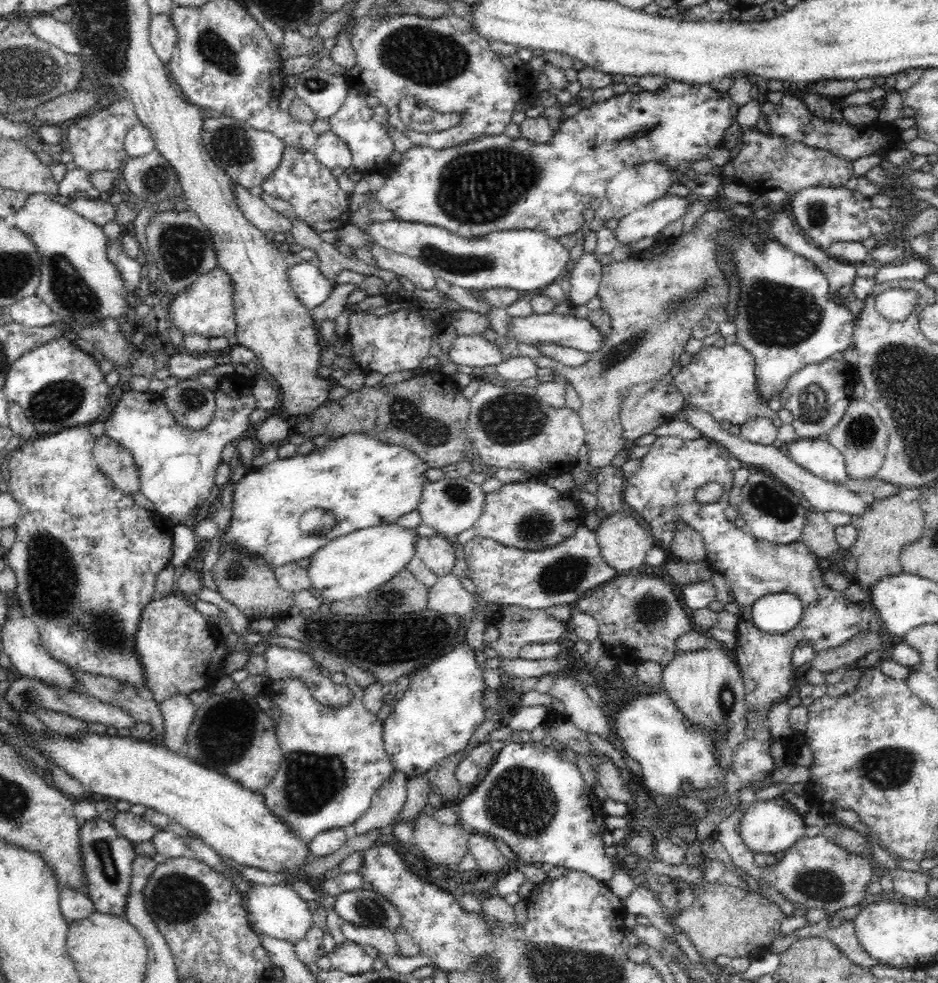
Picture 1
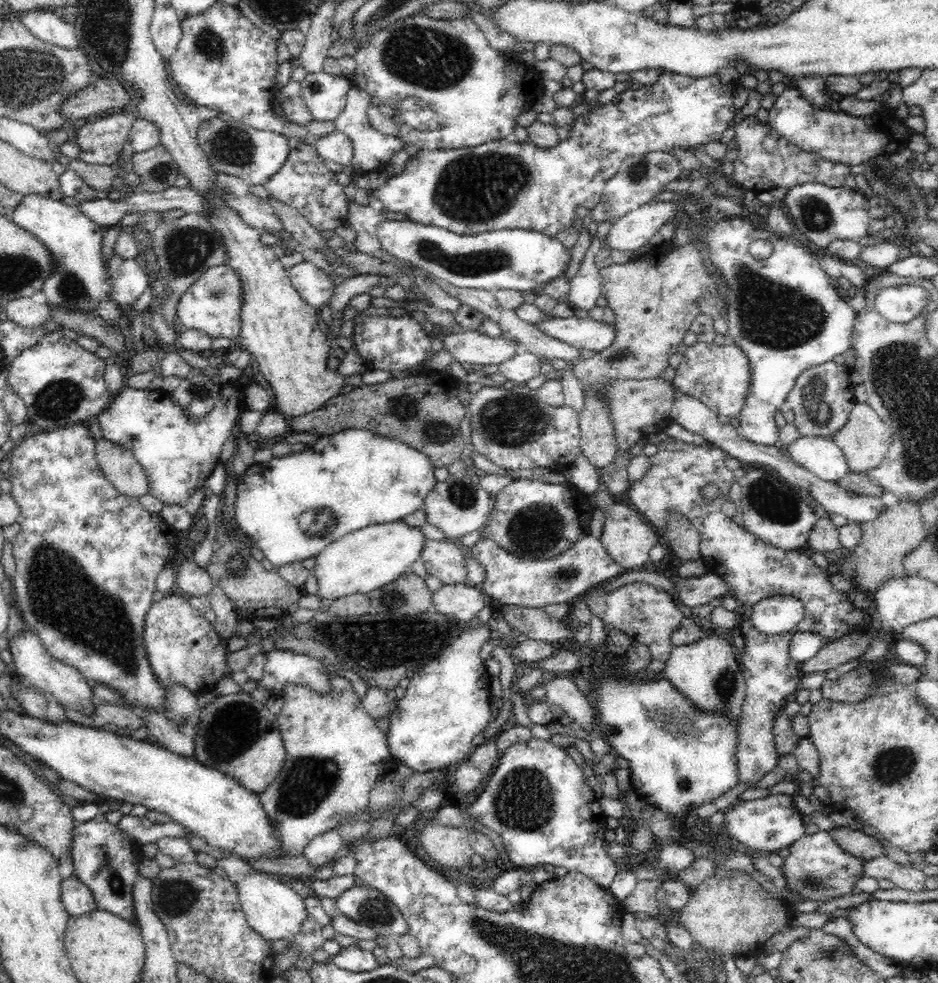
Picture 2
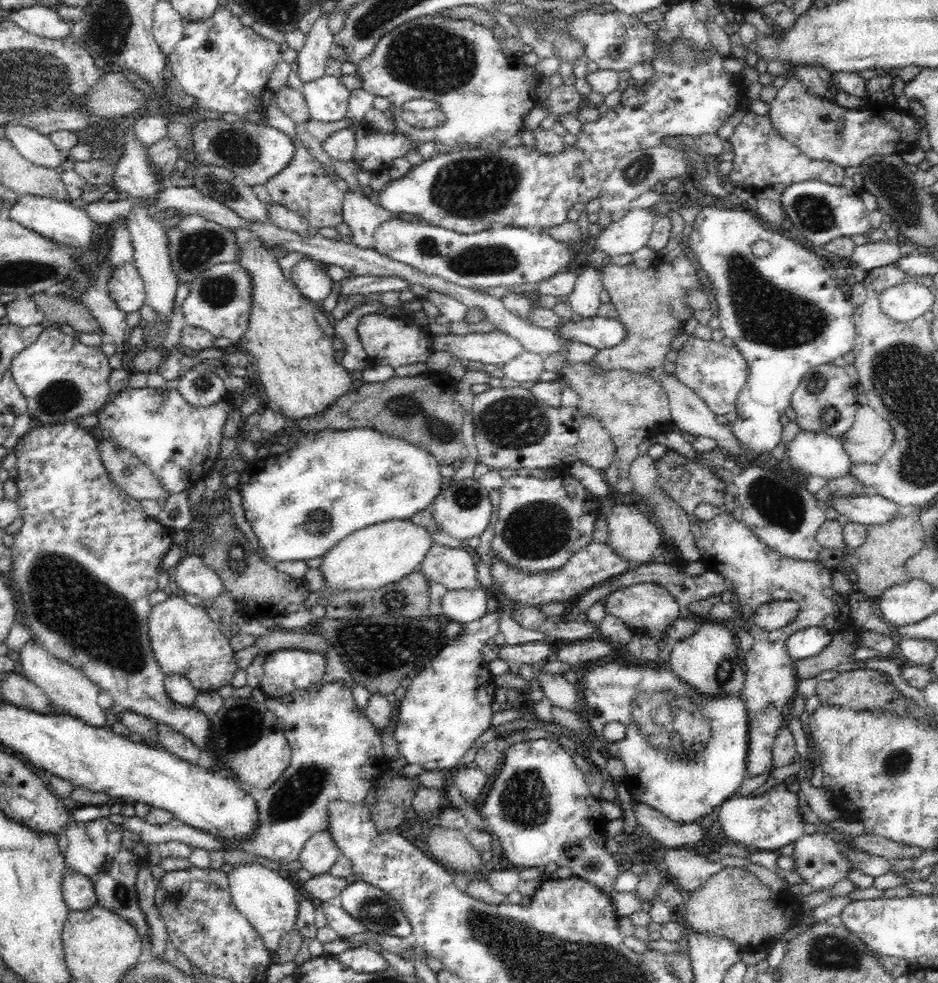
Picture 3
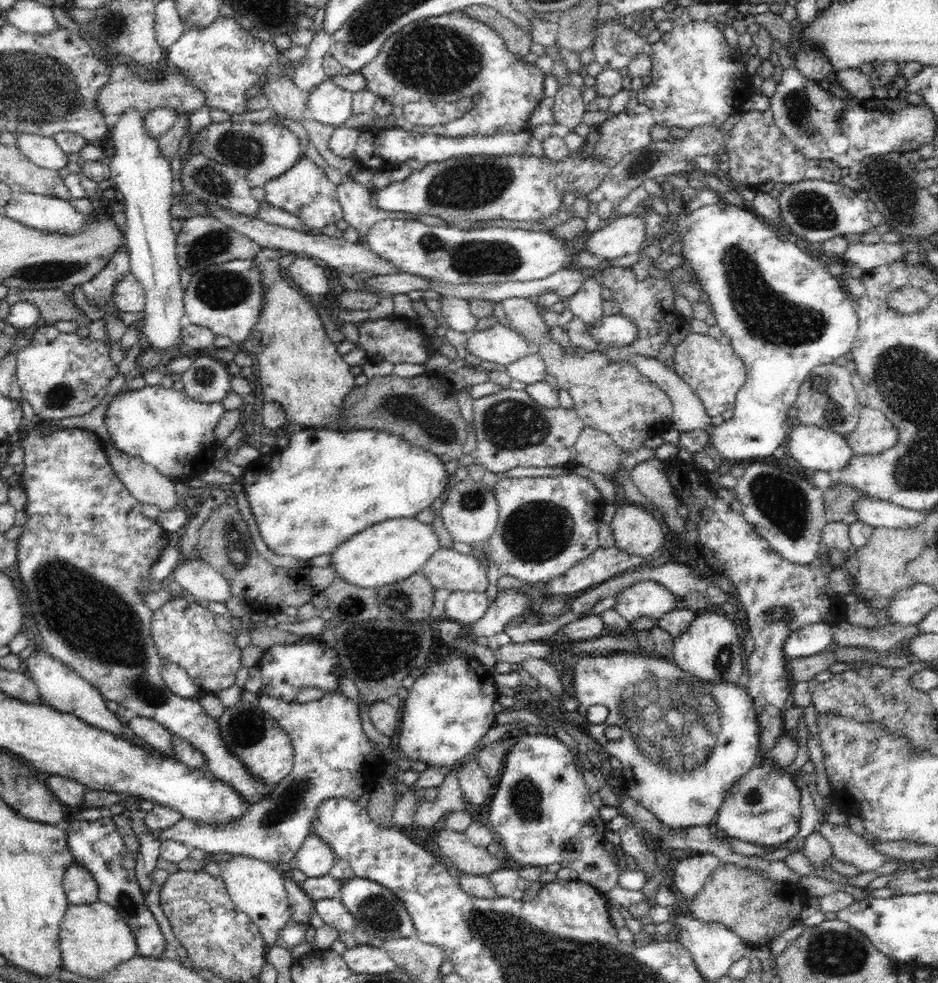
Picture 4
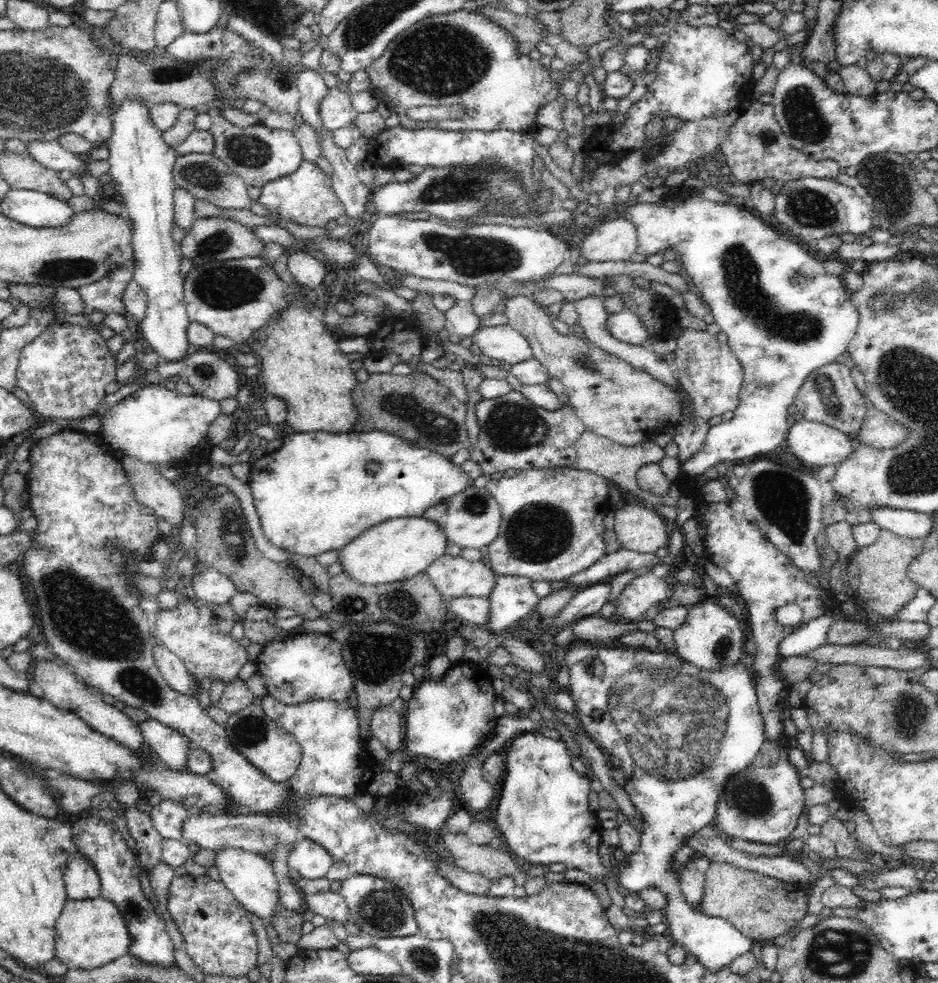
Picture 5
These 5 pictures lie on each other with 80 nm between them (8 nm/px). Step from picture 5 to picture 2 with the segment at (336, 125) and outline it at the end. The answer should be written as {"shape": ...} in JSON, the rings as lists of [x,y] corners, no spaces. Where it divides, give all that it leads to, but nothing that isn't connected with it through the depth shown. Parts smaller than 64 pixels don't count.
{"shape":[[[324,71],[307,74],[299,83],[301,84],[299,94],[316,120],[334,120],[345,107],[348,91],[352,86],[350,77],[342,74],[334,76]]]}

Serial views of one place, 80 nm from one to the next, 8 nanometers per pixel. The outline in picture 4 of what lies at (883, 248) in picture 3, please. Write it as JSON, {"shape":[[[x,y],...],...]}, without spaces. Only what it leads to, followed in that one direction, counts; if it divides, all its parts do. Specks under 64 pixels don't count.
{"shape":[[[880,241],[875,244],[854,243],[844,250],[843,258],[858,264],[864,271],[876,266],[902,261],[905,253],[900,249],[901,242],[888,243]]]}

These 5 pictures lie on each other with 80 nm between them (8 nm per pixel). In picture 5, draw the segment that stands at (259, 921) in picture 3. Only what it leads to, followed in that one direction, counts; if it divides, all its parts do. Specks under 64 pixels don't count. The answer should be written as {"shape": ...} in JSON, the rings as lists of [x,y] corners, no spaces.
{"shape":[[[224,846],[216,851],[217,858],[214,866],[219,871],[221,882],[232,893],[232,897],[248,912],[256,914],[264,924],[272,924],[281,905],[279,904],[279,883],[270,860],[233,846]]]}

